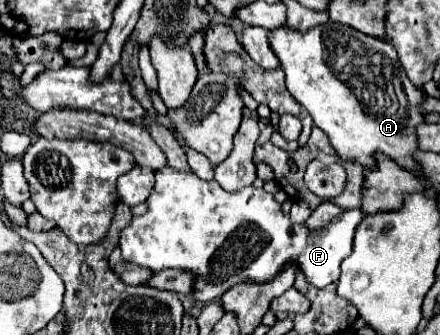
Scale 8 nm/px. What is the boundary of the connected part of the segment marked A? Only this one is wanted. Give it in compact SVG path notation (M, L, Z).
M326 22L306 32L296 32L284 24L276 30L268 30L268 42L280 60L280 68L284 70L288 92L312 116L314 124L324 134L328 134L334 150L342 160L356 160L364 168L374 168L374 152L380 150L406 170L418 170L412 154L418 150L416 126L424 122L424 116L418 110L424 94L408 80L392 44L370 38L336 22Z

